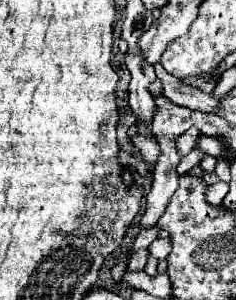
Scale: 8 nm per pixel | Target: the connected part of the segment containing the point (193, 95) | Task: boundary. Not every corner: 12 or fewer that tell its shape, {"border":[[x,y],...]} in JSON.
{"border":[[160,63],[156,77],[174,103],[190,109],[210,111],[218,101],[192,85],[172,77]]}

